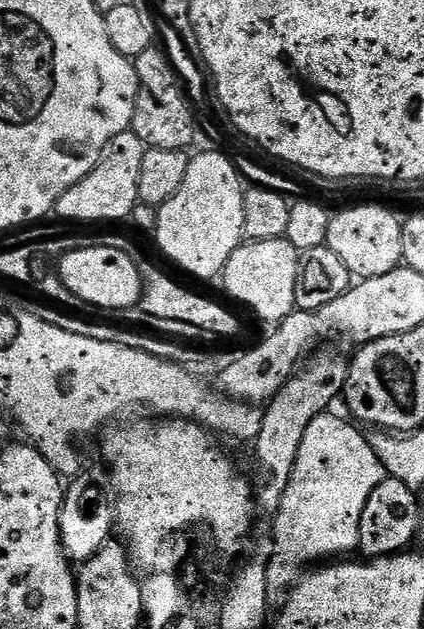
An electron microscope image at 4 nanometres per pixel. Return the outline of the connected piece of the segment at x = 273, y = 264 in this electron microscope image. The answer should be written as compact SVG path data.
M286 237L273 241L244 241L224 265L221 282L224 289L237 302L244 303L257 318L278 325L297 309L295 298L300 254Z

